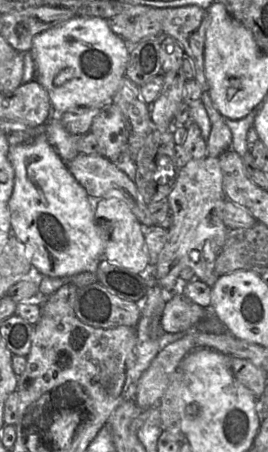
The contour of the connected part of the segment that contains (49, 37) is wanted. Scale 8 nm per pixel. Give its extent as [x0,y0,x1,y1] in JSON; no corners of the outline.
[31,16,130,114]

